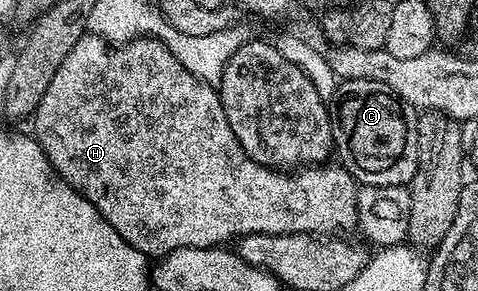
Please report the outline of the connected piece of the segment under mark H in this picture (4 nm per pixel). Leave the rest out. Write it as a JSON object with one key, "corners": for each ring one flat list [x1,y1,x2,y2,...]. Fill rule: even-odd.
{"corners":[[85,33,78,41,78,45,74,45,74,49,70,49,70,53,66,53,66,61,62,61,62,65,58,65,58,73,54,73,54,81,50,81,50,85,46,85,46,93,42,97,42,101,38,105,34,116,34,124,35,123,36,131,34,130,34,137,38,141,40,148,46,153,46,157,50,161,52,168,54,168,75,191,82,193,82,197,86,197,86,201,90,201,90,205,94,205,94,209,98,209,98,213,102,213,102,217,106,217,106,221,109,225,111,225,125,241,130,245,134,245,134,249,138,249,141,253,149,257,163,257,169,255,172,251,186,249,187,247,218,247,228,245,233,241,239,240,242,235,315,235,317,237,336,237,341,233,348,233,344,231,355,232,358,227,358,184,356,180,352,178,352,174,350,174,343,165,335,165,336,167,328,167,329,165,305,165,289,173,284,169,269,169,262,166,261,163,255,163,246,153,246,149,242,149,238,137,234,137,234,129,230,129,230,121,226,121,226,109,222,109,219,90,217,90,213,84,204,83,198,77,194,77,190,74,178,61,178,57,174,57,174,53,170,53,168,46,160,39,145,37,143,39,132,39,128,43,113,45,101,39,100,36,95,33]]}

